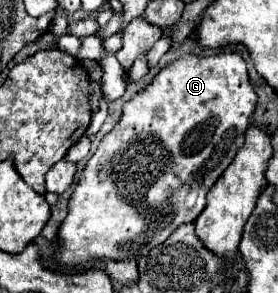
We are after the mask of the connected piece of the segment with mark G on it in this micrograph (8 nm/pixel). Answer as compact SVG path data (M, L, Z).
M218 53L212 57L194 57L194 55L184 55L178 61L174 61L172 65L164 67L154 79L152 83L142 89L140 93L136 93L126 105L124 105L124 113L122 119L116 123L116 127L100 141L96 153L92 155L92 159L88 161L86 169L82 171L80 183L76 185L74 193L70 195L68 201L68 215L64 219L64 223L60 225L60 233L58 233L58 243L60 249L56 251L56 259L64 265L82 265L92 257L102 257L102 259L138 259L142 255L148 255L150 249L154 249L156 245L164 243L180 225L184 223L194 223L196 217L202 213L204 205L206 205L206 193L210 191L210 187L214 185L214 181L218 181L218 177L226 171L226 167L230 165L230 161L234 159L236 151L242 147L244 143L244 133L250 125L250 117L254 113L256 107L256 93L252 91L252 85L248 81L248 69L246 69L246 61L242 59L240 53Z

